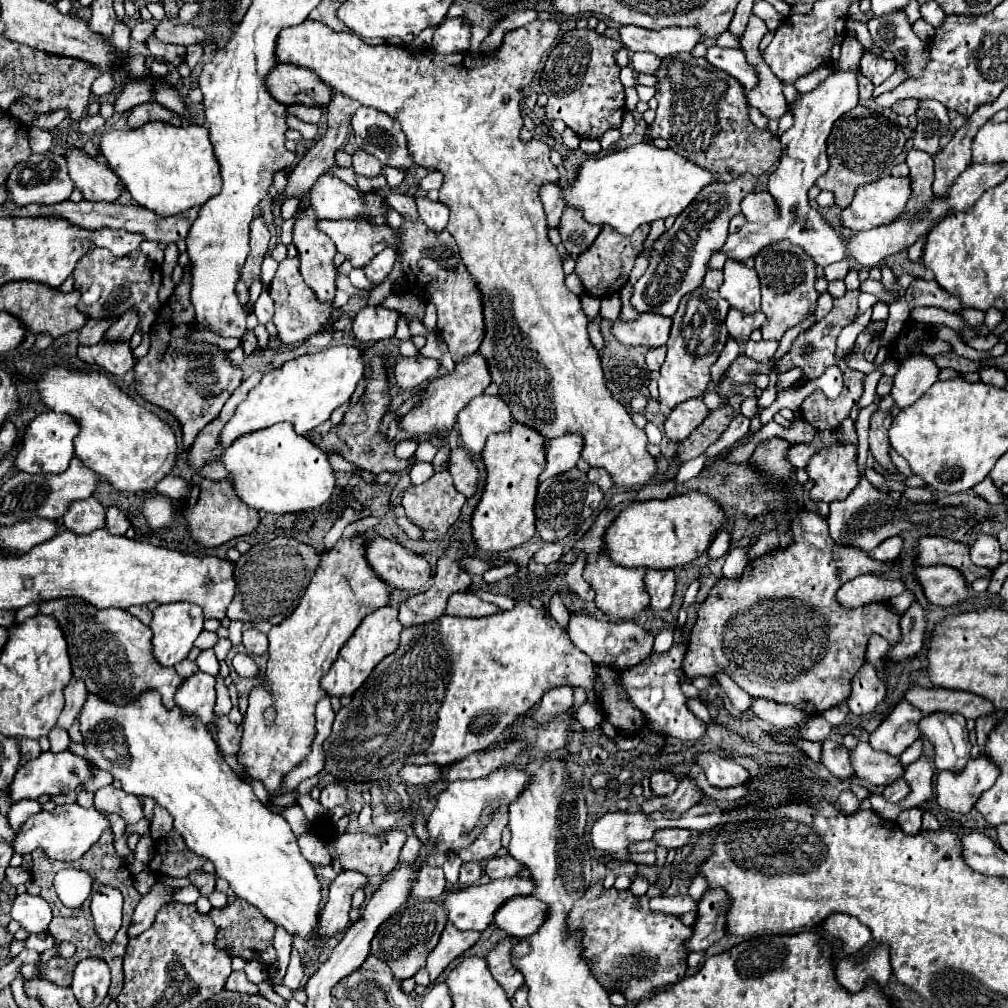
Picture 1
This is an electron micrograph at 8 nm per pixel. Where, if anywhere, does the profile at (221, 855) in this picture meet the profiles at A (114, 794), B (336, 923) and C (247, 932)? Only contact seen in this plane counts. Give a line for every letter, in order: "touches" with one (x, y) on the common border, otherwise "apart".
A: touches (130, 793)
B: touches (318, 924)
C: touches (257, 910)

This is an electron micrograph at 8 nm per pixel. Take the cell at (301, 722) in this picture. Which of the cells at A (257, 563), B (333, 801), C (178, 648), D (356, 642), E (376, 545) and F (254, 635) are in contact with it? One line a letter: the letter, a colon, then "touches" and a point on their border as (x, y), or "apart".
A: touches (303, 594)
B: apart
C: apart
D: touches (343, 645)
E: touches (371, 565)
F: touches (268, 642)

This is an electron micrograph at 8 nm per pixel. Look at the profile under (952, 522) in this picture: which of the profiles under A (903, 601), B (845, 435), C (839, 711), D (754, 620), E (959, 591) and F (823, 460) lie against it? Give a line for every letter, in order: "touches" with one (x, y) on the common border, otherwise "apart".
A: apart
B: touches (856, 432)
C: apart
D: touches (843, 545)
E: apart
F: touches (859, 477)

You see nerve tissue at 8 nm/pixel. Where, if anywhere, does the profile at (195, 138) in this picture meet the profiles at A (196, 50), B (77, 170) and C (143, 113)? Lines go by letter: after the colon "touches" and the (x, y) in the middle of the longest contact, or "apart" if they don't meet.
A: apart
B: touches (112, 171)
C: touches (156, 121)

